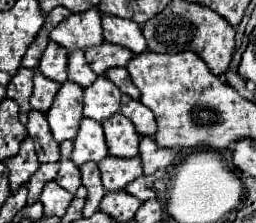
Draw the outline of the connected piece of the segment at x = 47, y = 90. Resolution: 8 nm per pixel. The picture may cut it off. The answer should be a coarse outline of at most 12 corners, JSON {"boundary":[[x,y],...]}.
{"boundary":[[34,69],[32,109],[48,111],[60,83]]}

